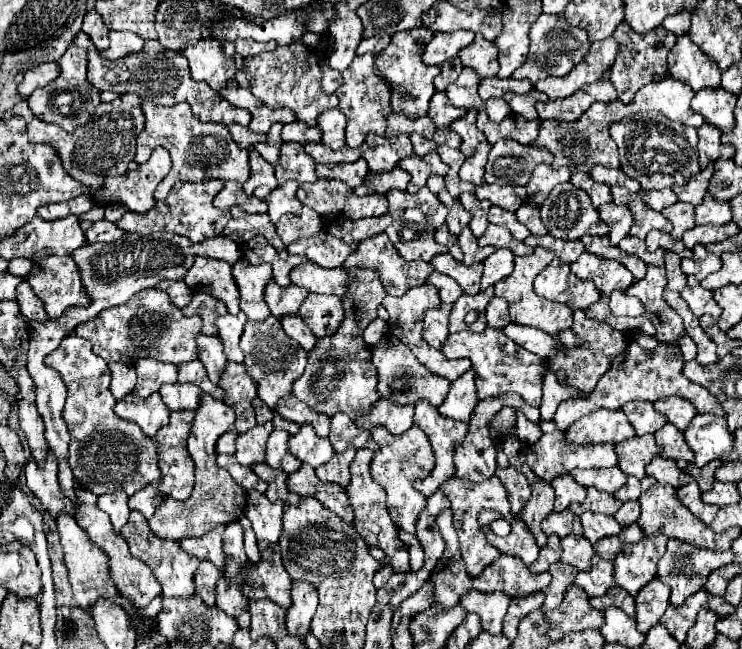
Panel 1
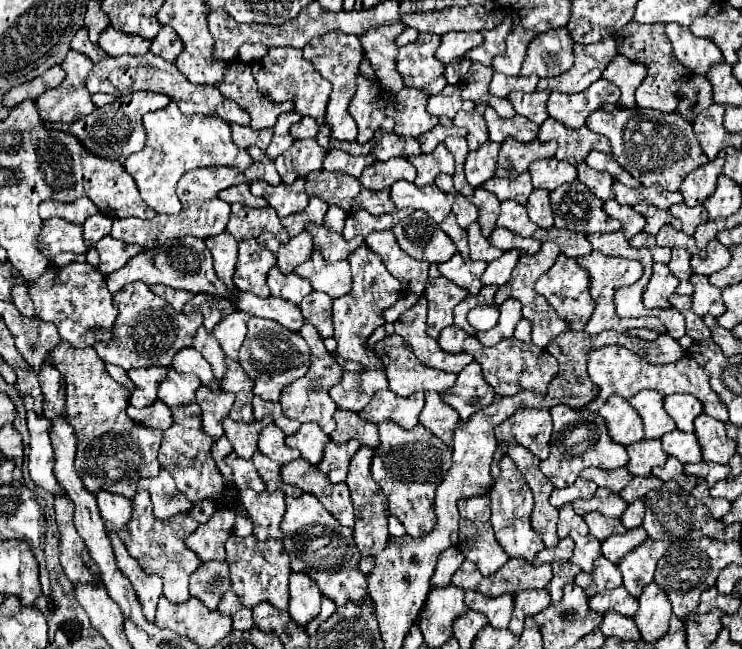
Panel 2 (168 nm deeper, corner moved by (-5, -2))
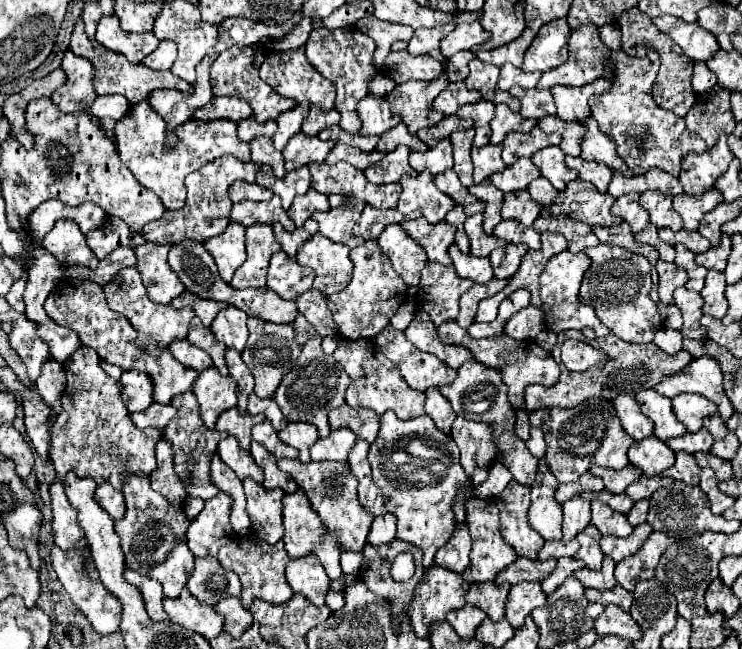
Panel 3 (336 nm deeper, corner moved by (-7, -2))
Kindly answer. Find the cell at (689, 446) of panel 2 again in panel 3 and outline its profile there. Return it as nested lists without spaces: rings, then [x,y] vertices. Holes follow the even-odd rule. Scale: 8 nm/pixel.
[[[702,428],[702,430],[698,430],[698,432],[686,432],[684,436],[680,436],[680,438],[670,438],[670,440],[666,440],[666,444],[674,450],[674,452],[678,452],[678,450],[684,450],[684,452],[690,452],[690,454],[696,454],[696,452],[708,452],[710,450],[710,446],[712,446],[712,436],[710,436],[710,432],[706,430],[706,428]]]

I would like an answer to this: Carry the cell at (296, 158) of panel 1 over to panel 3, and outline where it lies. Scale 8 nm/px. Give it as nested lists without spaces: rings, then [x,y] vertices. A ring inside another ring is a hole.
[[[298,132],[296,136],[292,136],[292,140],[288,140],[286,148],[282,150],[286,160],[286,170],[290,172],[310,162],[324,162],[334,144],[336,142],[332,140],[324,142],[318,136],[304,136],[302,132]]]

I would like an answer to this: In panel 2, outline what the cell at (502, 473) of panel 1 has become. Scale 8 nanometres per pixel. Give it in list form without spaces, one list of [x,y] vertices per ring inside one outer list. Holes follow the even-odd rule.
[[[506,454],[500,458],[498,464],[500,464],[500,476],[496,478],[496,482],[488,494],[492,500],[490,508],[492,508],[492,528],[494,528],[496,540],[510,558],[522,558],[526,562],[532,562],[536,558],[536,554],[544,548],[542,538],[530,526],[530,512],[534,508],[534,496],[530,492],[530,486],[524,480],[524,476],[518,472],[516,464]]]

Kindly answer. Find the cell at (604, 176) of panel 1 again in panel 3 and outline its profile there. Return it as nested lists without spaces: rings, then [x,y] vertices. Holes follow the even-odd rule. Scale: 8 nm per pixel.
[[[592,116],[588,120],[582,120],[586,134],[582,144],[582,160],[596,160],[602,162],[606,166],[610,166],[612,170],[620,170],[624,176],[632,176],[630,168],[624,164],[624,160],[620,160],[618,152],[616,152],[616,142],[612,140],[612,136],[600,132],[596,120],[592,120]]]

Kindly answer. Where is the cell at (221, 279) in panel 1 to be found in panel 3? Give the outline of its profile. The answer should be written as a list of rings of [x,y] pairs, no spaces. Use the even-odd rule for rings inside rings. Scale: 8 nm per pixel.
[[[230,222],[228,228],[224,230],[224,234],[214,236],[204,242],[204,248],[214,258],[224,282],[230,282],[236,268],[246,260],[244,232],[246,232],[246,228],[242,224]]]

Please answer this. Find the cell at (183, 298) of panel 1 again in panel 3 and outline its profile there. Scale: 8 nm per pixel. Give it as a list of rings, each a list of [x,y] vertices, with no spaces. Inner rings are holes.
[[[146,242],[134,250],[138,258],[136,270],[148,290],[148,298],[158,304],[170,304],[184,292],[184,284],[180,284],[178,276],[166,262],[170,248],[170,244]]]

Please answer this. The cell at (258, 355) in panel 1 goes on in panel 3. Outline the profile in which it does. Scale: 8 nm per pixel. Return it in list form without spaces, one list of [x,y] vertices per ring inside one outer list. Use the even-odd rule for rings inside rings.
[[[248,318],[248,332],[250,332],[250,338],[246,348],[242,350],[242,360],[252,370],[256,396],[270,398],[278,388],[282,376],[294,368],[300,356],[300,346],[294,340],[294,330],[290,324],[276,324],[260,318]]]

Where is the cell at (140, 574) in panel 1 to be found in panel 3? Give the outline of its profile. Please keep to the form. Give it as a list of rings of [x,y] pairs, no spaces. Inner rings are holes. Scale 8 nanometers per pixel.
[[[126,570],[124,572],[126,580],[136,586],[144,598],[144,604],[146,604],[146,612],[148,616],[154,620],[154,622],[164,622],[168,620],[168,614],[164,612],[162,608],[162,588],[158,584],[158,580],[152,580],[148,576],[140,576],[138,572],[134,570]]]

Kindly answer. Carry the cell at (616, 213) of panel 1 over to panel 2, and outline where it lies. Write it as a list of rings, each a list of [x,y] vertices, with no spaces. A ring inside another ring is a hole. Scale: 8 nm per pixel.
[[[608,200],[604,202],[604,212],[610,216],[610,218],[616,218],[622,222],[622,230],[626,234],[626,238],[630,240],[634,234],[642,232],[644,230],[644,216],[638,214],[632,206],[626,206],[626,204],[618,204],[616,200]]]

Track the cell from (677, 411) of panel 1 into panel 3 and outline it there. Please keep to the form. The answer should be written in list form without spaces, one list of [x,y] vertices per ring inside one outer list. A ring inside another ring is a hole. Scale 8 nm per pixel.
[[[678,394],[672,398],[672,406],[688,432],[698,432],[702,428],[702,420],[718,410],[714,402],[698,394]]]

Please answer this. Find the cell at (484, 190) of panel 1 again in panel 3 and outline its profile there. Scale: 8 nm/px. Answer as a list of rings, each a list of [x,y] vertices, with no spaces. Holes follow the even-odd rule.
[[[524,158],[512,166],[506,166],[502,172],[492,174],[490,182],[502,192],[514,192],[514,190],[528,188],[528,184],[538,176],[540,176],[540,170],[532,164],[530,158]]]

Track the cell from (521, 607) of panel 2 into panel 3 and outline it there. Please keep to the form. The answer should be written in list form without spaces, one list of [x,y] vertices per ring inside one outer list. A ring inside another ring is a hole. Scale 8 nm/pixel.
[[[540,582],[514,584],[506,600],[506,618],[512,624],[512,628],[520,628],[520,624],[524,624],[524,618],[534,608],[540,608],[544,604],[546,604],[546,594],[542,592]]]

